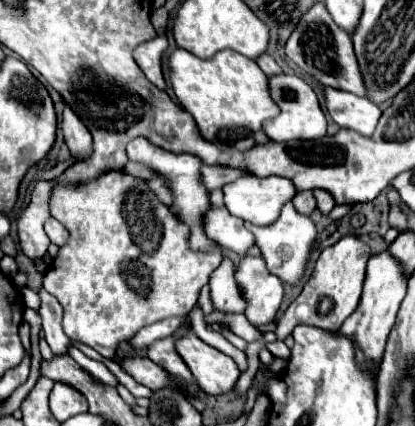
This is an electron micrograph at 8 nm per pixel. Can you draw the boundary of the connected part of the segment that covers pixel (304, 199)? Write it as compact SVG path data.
M307 190L307 192L299 192L299 194L295 194L293 204L295 204L295 208L297 208L299 214L309 216L309 214L315 210L315 196L313 196L313 192L309 192L309 190Z

